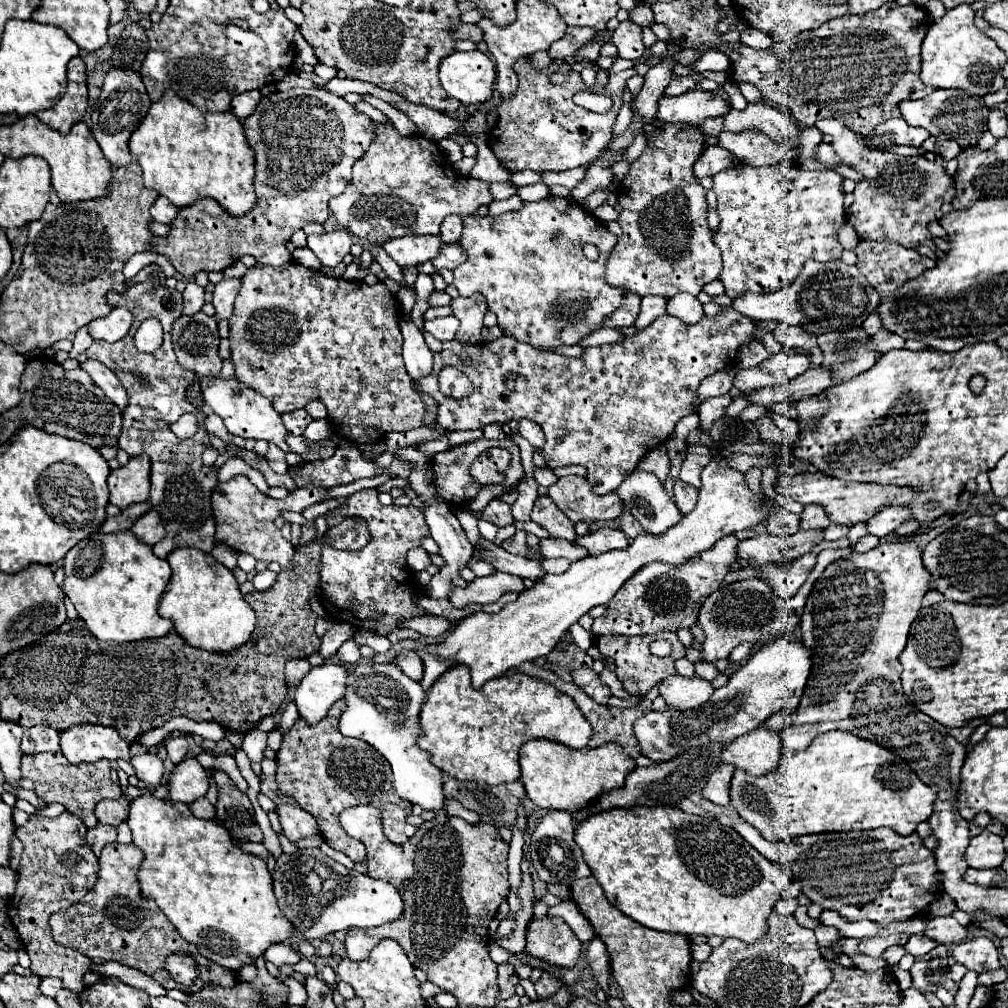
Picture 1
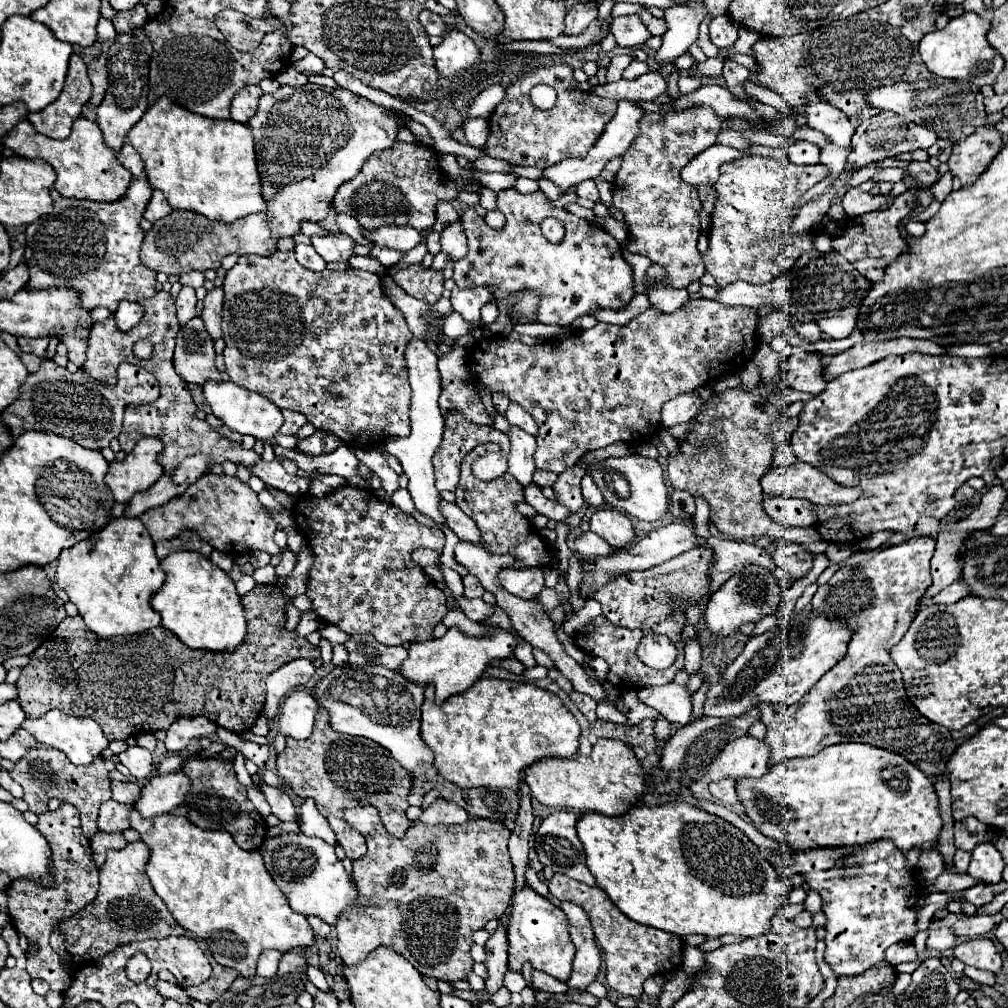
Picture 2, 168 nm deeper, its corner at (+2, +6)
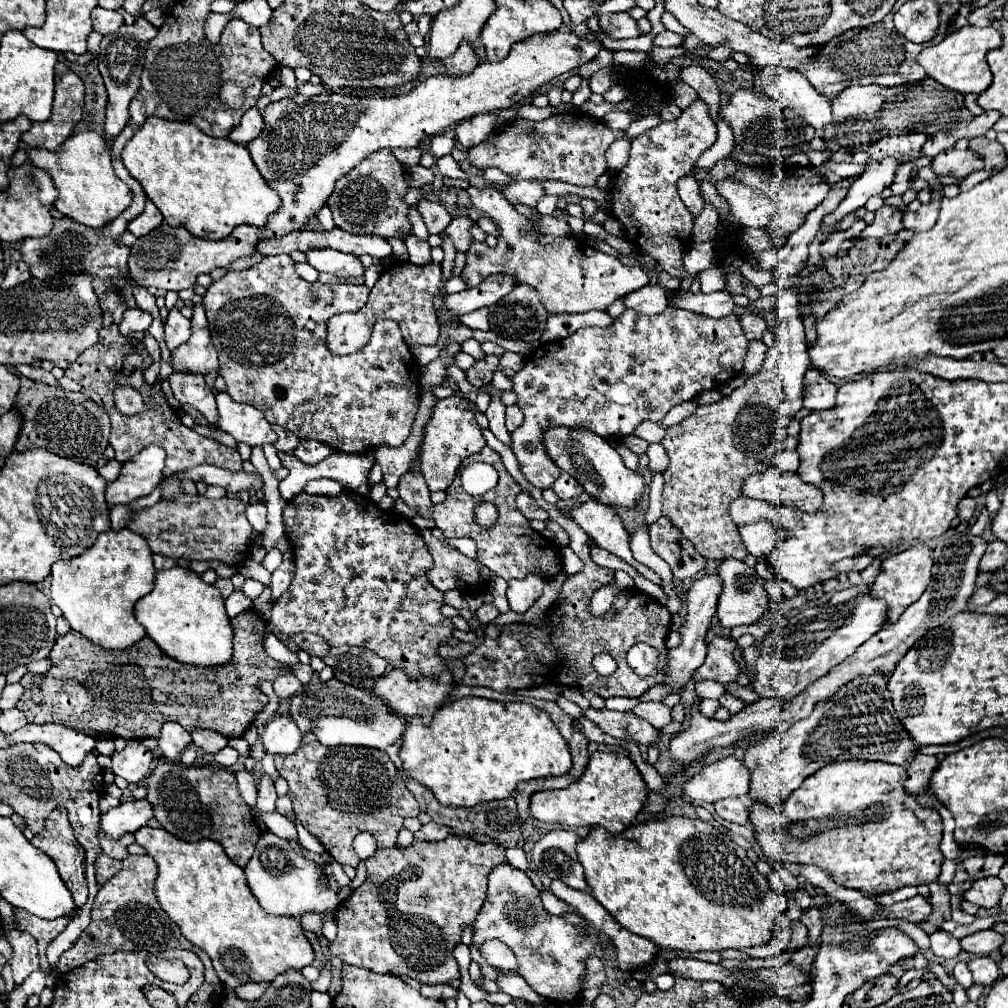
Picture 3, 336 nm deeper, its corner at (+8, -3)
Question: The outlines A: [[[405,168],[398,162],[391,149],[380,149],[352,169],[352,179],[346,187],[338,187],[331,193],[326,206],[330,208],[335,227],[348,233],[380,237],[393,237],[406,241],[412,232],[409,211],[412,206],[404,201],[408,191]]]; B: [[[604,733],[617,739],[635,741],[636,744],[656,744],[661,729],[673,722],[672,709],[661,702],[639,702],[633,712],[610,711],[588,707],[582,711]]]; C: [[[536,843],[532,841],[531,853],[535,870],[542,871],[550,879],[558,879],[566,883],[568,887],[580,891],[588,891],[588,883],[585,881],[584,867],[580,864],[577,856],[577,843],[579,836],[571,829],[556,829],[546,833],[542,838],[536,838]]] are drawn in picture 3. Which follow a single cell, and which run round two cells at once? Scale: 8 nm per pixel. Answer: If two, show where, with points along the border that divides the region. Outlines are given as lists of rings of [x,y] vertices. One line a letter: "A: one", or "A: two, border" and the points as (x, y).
A: one
B: two, border (632, 712), (642, 719), (648, 720), (659, 730)
C: one

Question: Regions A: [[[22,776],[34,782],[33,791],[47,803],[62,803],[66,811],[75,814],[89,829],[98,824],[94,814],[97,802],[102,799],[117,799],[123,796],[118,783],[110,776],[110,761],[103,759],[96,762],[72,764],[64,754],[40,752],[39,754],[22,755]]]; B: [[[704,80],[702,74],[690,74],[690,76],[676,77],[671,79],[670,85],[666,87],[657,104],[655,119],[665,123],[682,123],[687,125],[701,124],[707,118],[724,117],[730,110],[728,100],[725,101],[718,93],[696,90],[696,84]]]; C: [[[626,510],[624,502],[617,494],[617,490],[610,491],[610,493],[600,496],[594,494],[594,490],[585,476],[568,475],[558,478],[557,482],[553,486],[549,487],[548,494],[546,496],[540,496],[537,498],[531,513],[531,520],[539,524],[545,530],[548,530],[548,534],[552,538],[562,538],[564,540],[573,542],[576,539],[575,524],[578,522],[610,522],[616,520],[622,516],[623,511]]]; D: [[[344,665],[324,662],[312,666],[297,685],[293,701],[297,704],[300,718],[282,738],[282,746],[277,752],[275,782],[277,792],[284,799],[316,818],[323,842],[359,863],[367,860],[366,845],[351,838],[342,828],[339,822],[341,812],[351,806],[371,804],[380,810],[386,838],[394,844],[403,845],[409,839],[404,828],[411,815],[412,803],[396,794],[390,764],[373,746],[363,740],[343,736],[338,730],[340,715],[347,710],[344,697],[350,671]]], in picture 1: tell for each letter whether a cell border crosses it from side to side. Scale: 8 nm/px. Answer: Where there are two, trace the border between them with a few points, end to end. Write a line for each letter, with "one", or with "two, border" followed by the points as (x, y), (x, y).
A: one
B: two, border (694, 89), (689, 89), (677, 95), (665, 95)
C: two, border (547, 494), (553, 503), (574, 524)
D: two, border (343, 698), (315, 723), (308, 723), (300, 718)

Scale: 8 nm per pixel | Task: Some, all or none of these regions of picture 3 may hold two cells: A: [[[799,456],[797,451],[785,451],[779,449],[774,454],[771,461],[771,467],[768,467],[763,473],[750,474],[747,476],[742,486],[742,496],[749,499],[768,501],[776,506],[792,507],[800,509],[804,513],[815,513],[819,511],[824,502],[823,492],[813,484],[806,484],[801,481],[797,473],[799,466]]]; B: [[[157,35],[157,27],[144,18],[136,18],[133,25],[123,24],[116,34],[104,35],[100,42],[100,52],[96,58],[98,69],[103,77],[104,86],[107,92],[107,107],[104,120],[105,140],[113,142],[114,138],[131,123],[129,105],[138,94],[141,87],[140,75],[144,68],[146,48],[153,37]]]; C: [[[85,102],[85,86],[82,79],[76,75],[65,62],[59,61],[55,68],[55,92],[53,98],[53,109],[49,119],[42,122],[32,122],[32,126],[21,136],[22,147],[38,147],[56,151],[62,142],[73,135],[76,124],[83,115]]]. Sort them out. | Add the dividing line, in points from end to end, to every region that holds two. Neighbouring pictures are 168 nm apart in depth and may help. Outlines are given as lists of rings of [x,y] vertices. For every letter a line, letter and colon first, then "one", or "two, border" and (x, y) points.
A: two, border (771, 465), (773, 464), (782, 470), (796, 472)
B: one
C: one

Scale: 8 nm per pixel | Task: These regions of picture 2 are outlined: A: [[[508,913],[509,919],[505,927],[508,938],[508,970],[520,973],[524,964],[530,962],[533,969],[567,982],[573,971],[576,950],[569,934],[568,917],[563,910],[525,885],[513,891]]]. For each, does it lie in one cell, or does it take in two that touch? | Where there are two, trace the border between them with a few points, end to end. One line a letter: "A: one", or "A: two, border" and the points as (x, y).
A: one

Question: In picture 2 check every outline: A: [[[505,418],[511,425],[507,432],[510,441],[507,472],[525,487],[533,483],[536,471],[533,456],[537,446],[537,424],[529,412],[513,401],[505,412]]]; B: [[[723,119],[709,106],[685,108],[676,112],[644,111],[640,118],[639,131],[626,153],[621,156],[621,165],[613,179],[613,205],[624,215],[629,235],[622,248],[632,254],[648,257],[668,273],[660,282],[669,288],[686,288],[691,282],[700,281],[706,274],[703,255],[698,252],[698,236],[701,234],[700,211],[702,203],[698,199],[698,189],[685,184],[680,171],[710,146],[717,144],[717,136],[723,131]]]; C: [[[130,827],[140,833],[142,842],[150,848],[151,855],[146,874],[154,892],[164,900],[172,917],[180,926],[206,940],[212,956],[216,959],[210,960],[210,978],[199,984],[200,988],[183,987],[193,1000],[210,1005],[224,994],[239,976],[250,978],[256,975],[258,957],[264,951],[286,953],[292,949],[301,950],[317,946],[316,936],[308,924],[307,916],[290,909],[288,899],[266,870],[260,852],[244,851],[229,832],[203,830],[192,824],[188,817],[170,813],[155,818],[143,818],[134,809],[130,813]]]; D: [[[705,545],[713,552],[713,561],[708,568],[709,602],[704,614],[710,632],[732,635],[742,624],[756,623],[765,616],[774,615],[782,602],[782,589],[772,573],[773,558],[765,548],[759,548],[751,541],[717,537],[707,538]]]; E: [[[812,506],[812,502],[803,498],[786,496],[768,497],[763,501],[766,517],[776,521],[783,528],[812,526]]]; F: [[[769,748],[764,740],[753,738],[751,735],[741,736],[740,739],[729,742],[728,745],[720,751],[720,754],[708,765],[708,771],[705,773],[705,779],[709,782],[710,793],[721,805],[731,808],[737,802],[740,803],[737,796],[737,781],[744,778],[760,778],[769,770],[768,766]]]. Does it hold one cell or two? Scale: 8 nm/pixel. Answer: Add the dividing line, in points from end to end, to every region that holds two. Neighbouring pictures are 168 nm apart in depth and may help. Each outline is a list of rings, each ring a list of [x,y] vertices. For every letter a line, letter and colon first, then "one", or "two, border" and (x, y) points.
A: two, border (511, 425), (516, 425), (535, 436)
B: one
C: two, border (215, 961), (227, 967), (232, 967), (239, 975)
D: two, border (771, 571), (762, 565), (750, 563), (734, 573), (709, 595)
E: one
F: two, border (736, 781), (731, 777), (727, 777), (709, 783)

